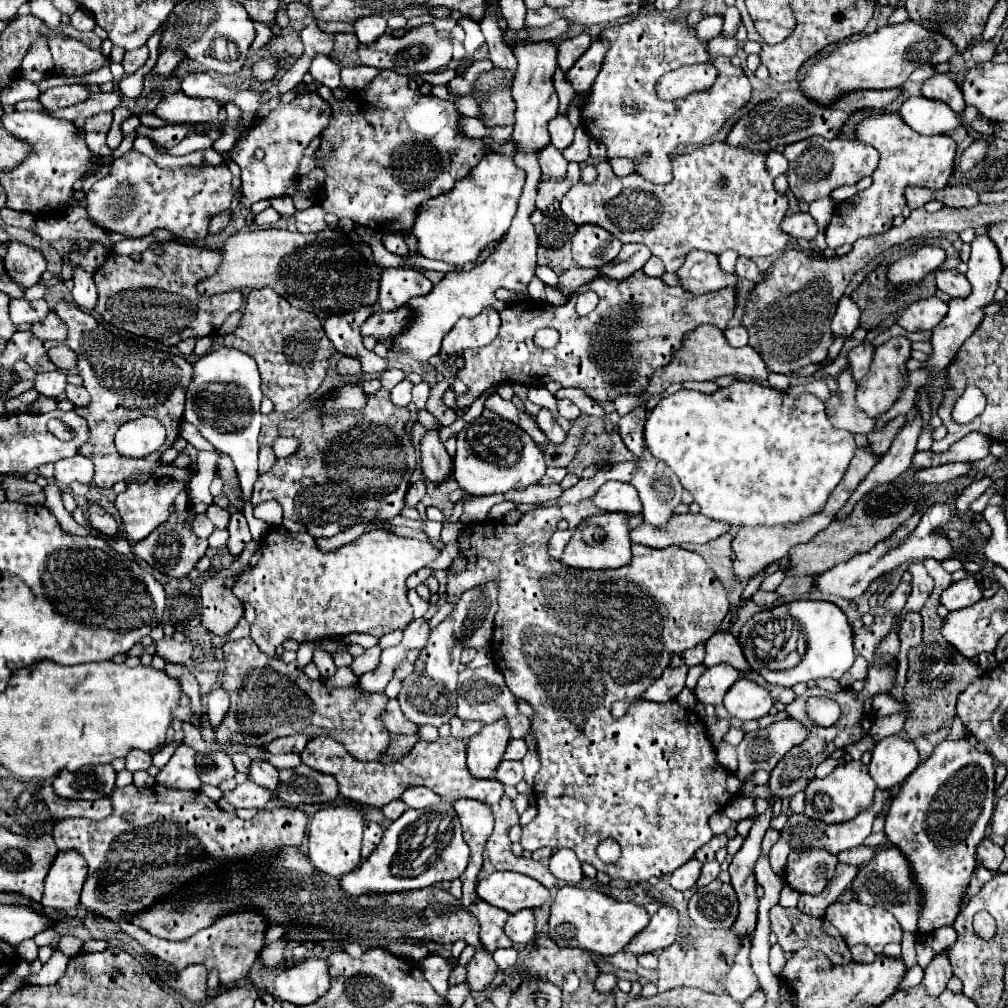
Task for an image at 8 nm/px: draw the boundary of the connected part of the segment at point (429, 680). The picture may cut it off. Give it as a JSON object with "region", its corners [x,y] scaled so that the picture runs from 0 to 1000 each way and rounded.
{"region":[[[490,578],[472,582],[458,590],[454,602],[427,628],[425,642],[419,644],[411,668],[401,674],[399,686],[395,689],[399,707],[415,719],[437,721],[450,711],[450,695],[454,691],[454,662],[456,648],[460,642],[484,642],[488,638],[490,608],[494,582]]]}

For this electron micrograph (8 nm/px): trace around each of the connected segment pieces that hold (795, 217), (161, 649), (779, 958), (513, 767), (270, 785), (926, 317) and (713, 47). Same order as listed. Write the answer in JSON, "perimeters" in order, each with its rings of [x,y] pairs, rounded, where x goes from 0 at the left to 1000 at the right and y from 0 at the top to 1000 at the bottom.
{"perimeters":[[[[786,211],[786,213],[780,213],[776,217],[776,229],[782,231],[782,233],[788,233],[790,237],[798,235],[798,237],[808,237],[812,233],[812,223],[810,219],[806,217],[804,211]]],[[[161,634],[155,638],[155,650],[159,650],[161,654],[165,656],[171,656],[171,658],[185,658],[188,652],[190,652],[190,646],[192,646],[192,638],[188,634],[185,634],[183,638],[177,638],[173,634]]],[[[766,938],[766,963],[772,967],[778,959],[778,943],[774,938]]],[[[498,755],[492,767],[492,773],[502,779],[514,779],[520,771],[520,763],[516,755]]],[[[252,753],[248,765],[250,765],[250,773],[252,773],[252,777],[262,779],[262,781],[270,787],[270,791],[274,793],[274,791],[276,791],[274,783],[276,783],[276,779],[278,779],[276,763],[274,763],[272,759],[268,759],[266,755],[256,755],[256,753]]],[[[921,295],[905,301],[891,316],[891,322],[901,329],[924,328],[940,311],[940,301],[931,295]]],[[[716,35],[708,37],[704,43],[702,43],[702,53],[706,57],[728,57],[732,51],[732,41],[730,39],[718,39]]]]}

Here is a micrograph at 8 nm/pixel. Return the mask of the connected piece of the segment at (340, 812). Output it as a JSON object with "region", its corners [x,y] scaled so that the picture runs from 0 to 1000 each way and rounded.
{"region":[[[319,801],[312,807],[306,822],[306,852],[308,856],[327,870],[337,872],[357,858],[361,809],[347,801]]]}

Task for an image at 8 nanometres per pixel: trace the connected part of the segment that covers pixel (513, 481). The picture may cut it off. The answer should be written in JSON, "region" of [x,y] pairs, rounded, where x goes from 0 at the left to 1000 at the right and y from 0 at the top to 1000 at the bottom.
{"region":[[[476,412],[468,420],[464,420],[456,430],[454,430],[454,447],[450,453],[450,473],[458,485],[462,485],[468,491],[488,491],[488,489],[502,489],[506,485],[522,485],[524,481],[534,479],[540,469],[542,469],[542,459],[540,451],[534,445],[534,441],[522,432],[514,422],[498,416],[498,414],[480,414]]]}

